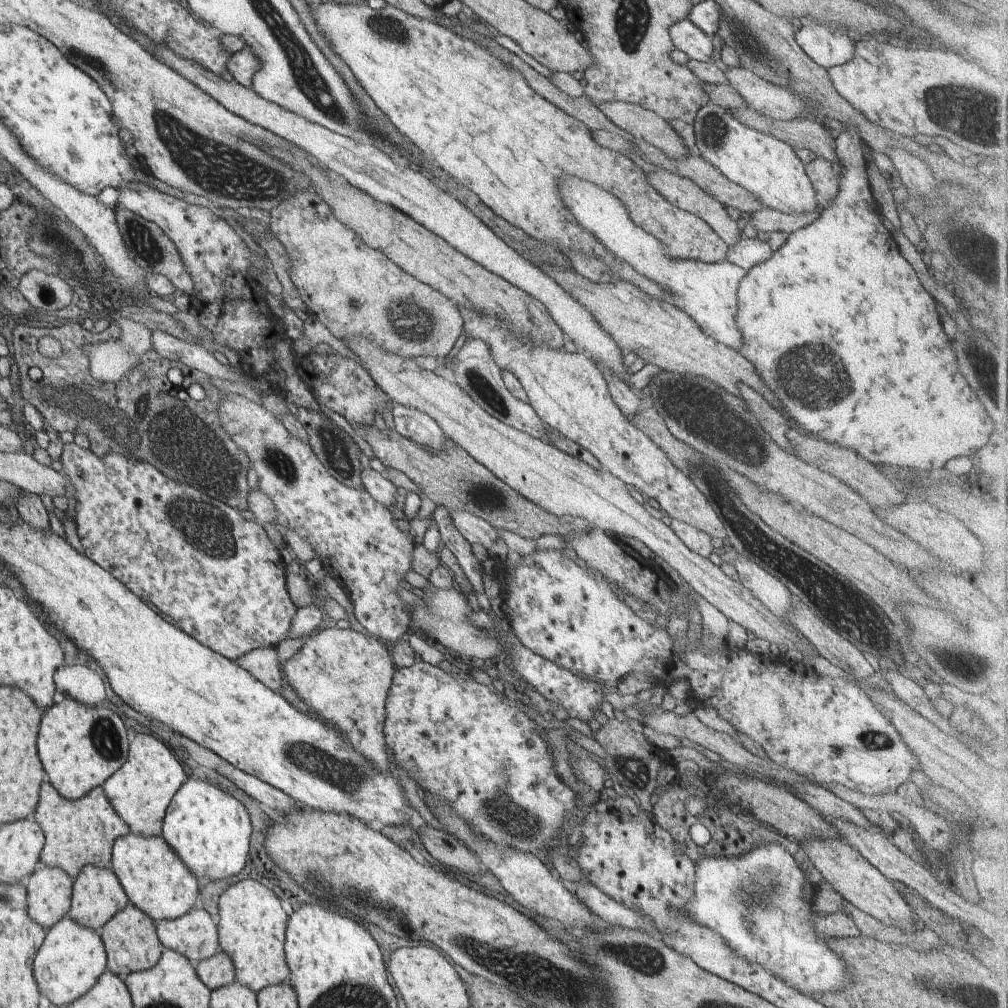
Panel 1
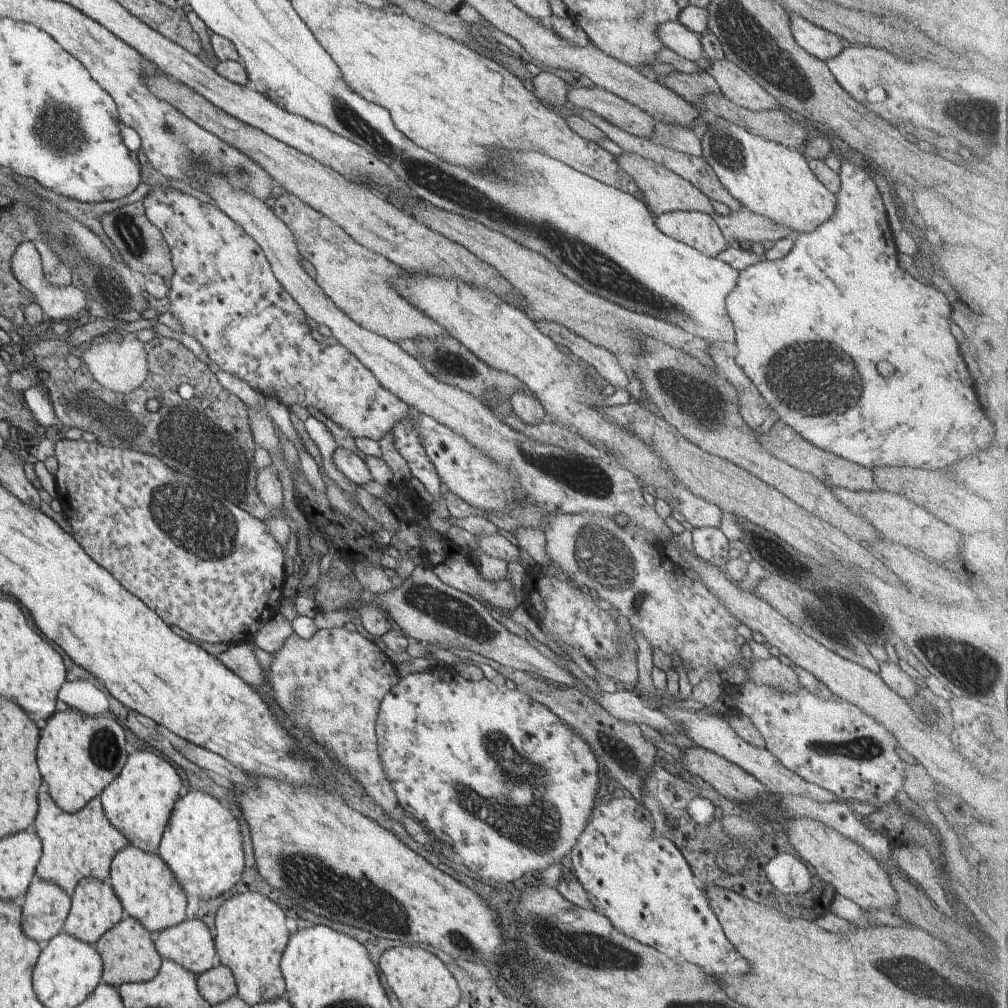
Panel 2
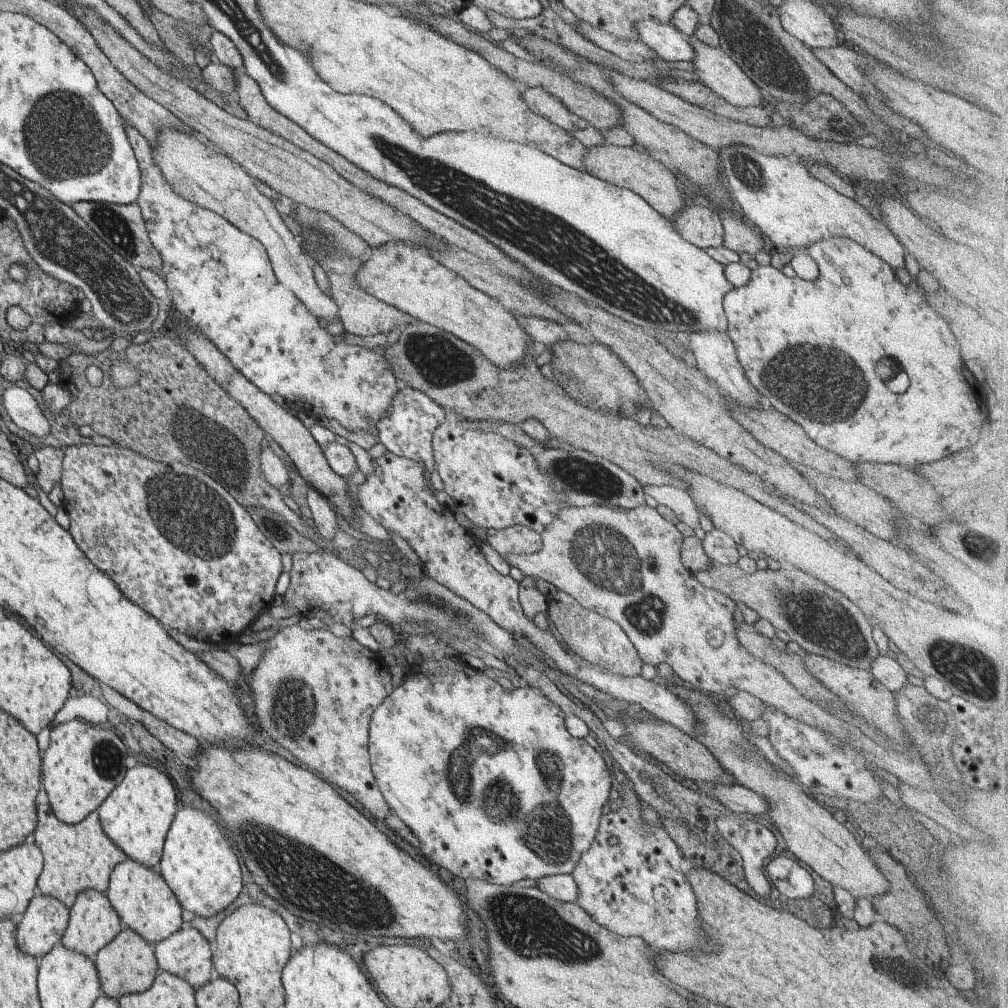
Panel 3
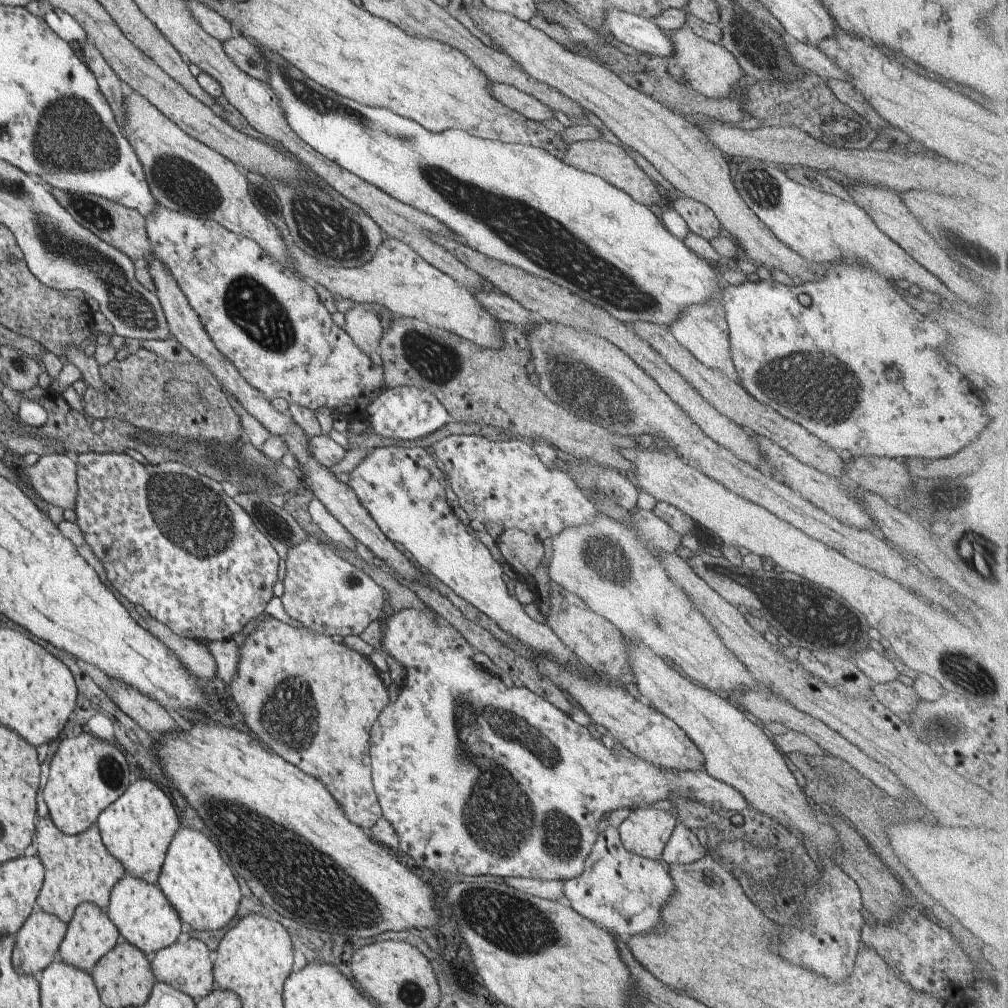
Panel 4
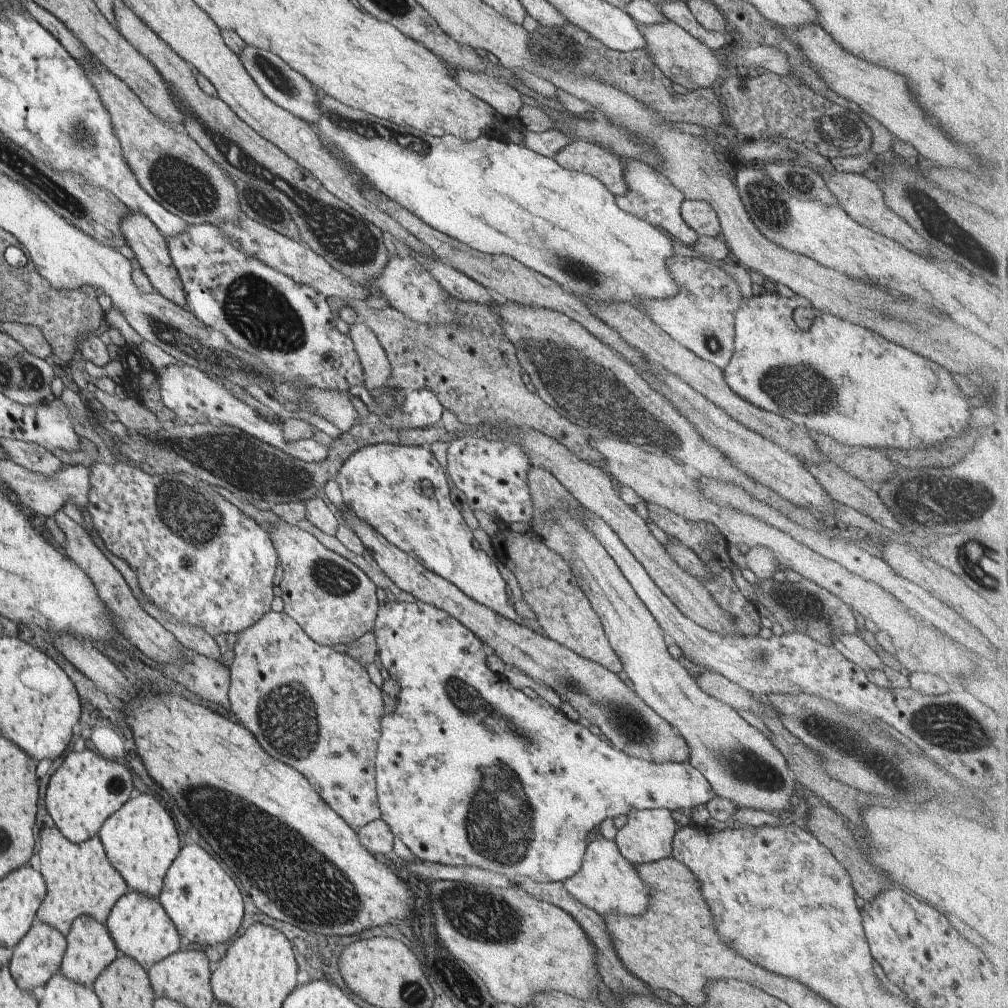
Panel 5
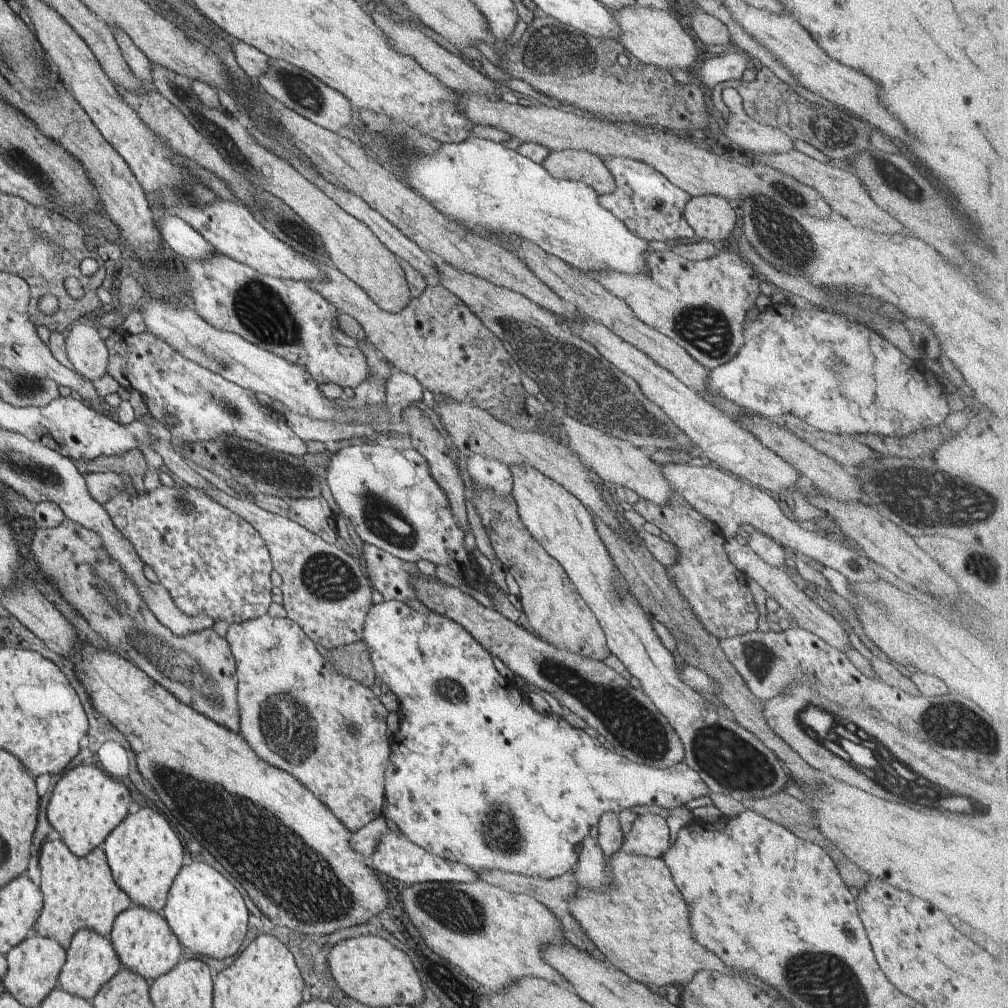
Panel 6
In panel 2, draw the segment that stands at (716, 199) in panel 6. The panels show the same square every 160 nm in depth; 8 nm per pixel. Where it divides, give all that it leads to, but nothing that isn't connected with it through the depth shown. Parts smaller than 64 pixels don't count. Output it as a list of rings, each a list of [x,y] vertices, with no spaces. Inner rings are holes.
[[[676,211],[654,216],[656,226],[666,236],[682,241],[705,255],[716,257],[729,246],[712,215]]]

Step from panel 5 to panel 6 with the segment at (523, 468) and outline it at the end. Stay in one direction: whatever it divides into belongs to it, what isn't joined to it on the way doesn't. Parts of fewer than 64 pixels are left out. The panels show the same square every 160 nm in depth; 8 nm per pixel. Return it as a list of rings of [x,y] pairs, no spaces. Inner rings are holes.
[[[473,453],[469,454],[466,460],[468,474],[472,476],[474,482],[484,482],[484,484],[488,484],[488,486],[484,486],[484,488],[492,488],[492,492],[498,497],[506,497],[511,494],[513,490],[513,480],[509,465],[499,460],[494,460],[484,455],[474,455]]]

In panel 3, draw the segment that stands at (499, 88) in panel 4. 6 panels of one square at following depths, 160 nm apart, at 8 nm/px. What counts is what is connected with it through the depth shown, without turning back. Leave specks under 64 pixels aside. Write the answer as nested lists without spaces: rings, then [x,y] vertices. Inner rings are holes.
[[[543,88],[522,89],[521,97],[531,111],[544,117],[548,122],[566,131],[576,130],[573,124],[574,120],[571,120],[571,116],[574,115],[557,98],[548,94]]]

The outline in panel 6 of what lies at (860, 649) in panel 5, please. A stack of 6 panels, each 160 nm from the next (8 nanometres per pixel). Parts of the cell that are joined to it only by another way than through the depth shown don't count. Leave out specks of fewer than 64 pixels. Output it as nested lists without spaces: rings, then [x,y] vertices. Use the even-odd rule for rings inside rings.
[[[736,537],[726,539],[723,548],[730,559],[733,570],[744,572],[746,578],[751,578],[758,582],[758,584],[766,590],[768,597],[774,598],[774,600],[778,602],[782,615],[787,615],[787,617],[794,619],[794,626],[814,633],[824,640],[826,644],[842,652],[845,652],[851,645],[846,637],[848,633],[842,628],[842,620],[836,622],[828,612],[824,612],[822,608],[818,608],[816,602],[810,599],[803,590],[798,588],[796,582],[792,580],[784,569],[769,565],[765,560],[762,560],[748,544],[740,544]]]

